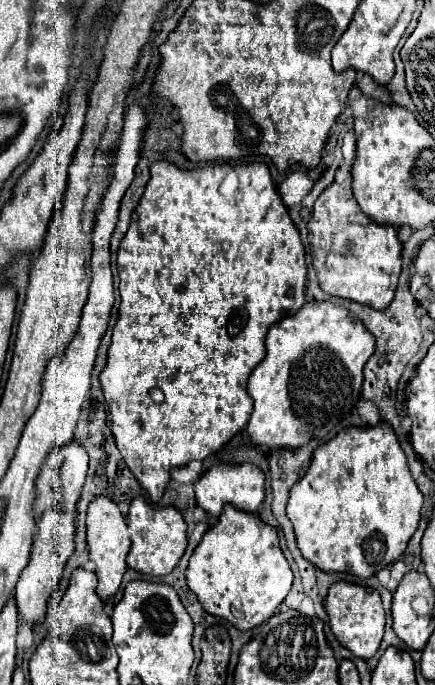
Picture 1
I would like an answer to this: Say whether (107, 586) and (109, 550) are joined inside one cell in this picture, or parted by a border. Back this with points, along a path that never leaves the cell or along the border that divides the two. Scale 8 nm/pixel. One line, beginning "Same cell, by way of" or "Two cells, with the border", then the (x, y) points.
Same cell, by way of (105, 568)

